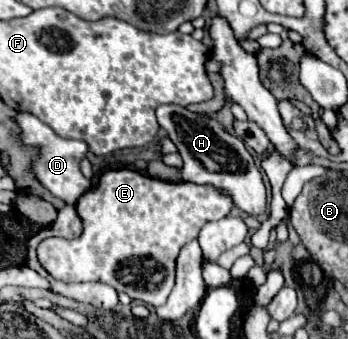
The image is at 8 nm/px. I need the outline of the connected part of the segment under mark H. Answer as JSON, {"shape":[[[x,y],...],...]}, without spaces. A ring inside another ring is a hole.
{"shape":[[[160,105],[156,109],[156,117],[162,129],[166,129],[168,137],[176,143],[178,153],[182,155],[182,179],[192,183],[208,183],[216,189],[224,189],[232,195],[234,205],[240,207],[244,213],[258,217],[268,209],[266,203],[266,189],[262,183],[262,175],[254,165],[252,155],[246,151],[242,139],[228,135],[218,121],[210,119],[208,115],[198,115],[188,111],[180,105]]]}

